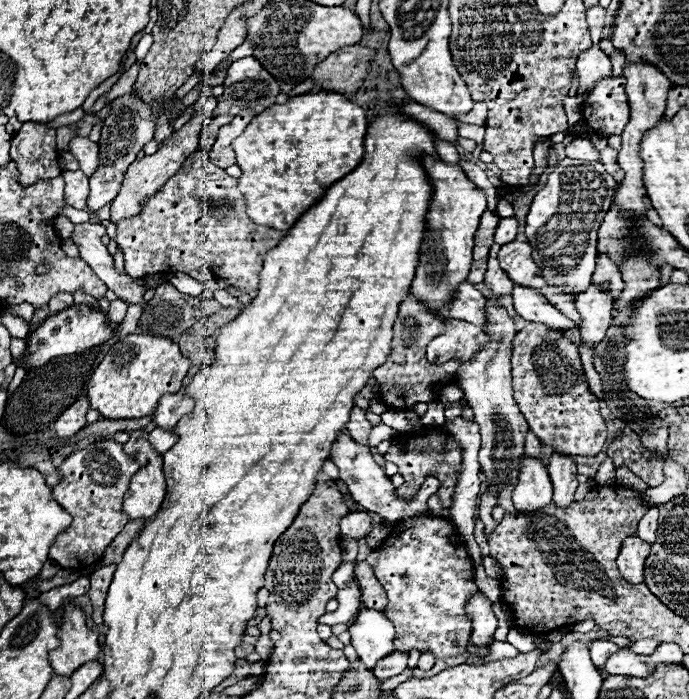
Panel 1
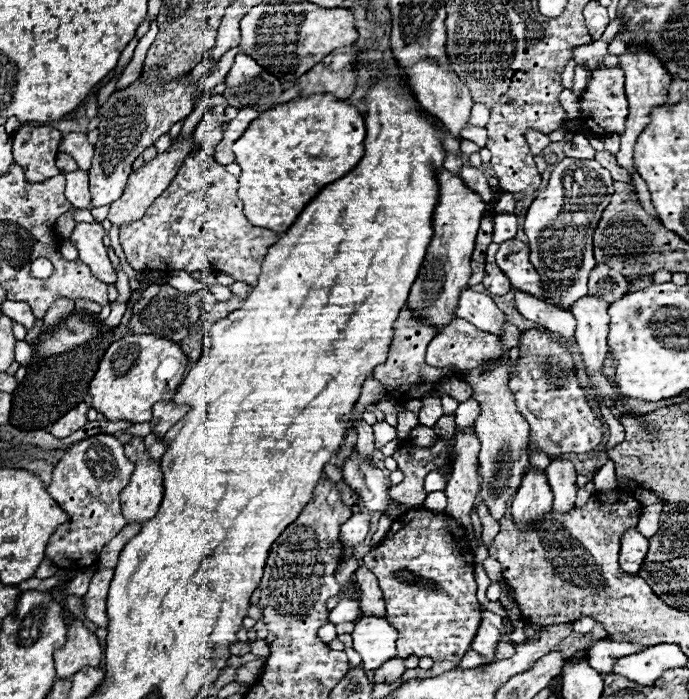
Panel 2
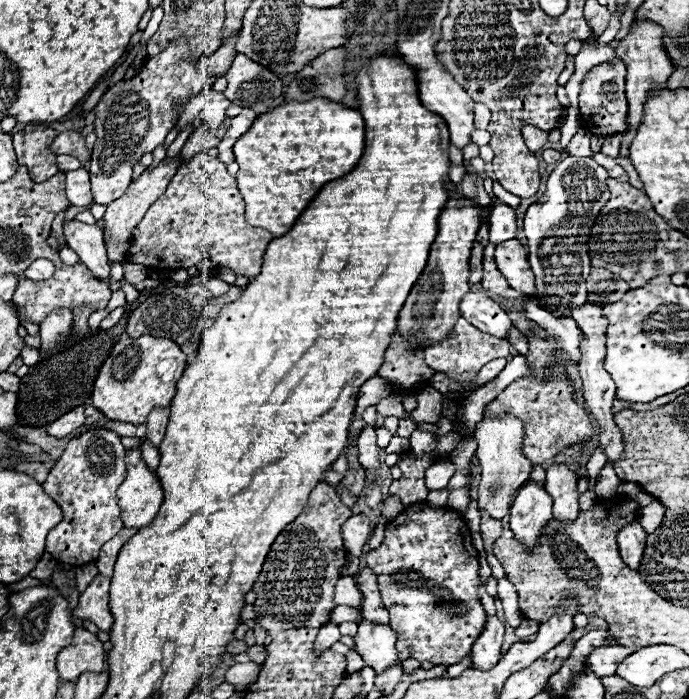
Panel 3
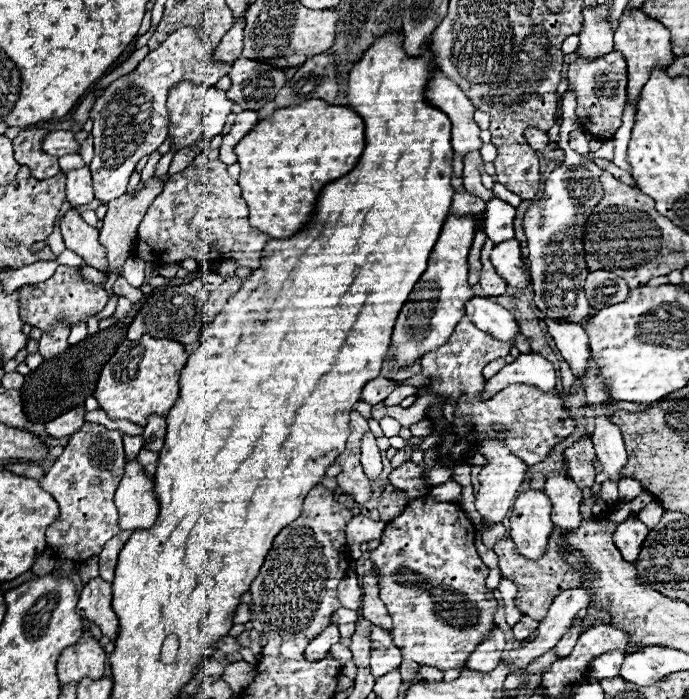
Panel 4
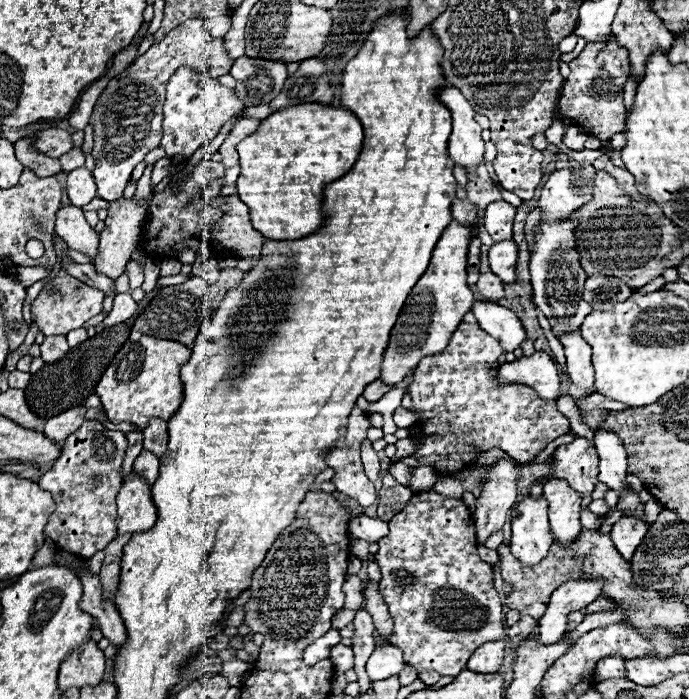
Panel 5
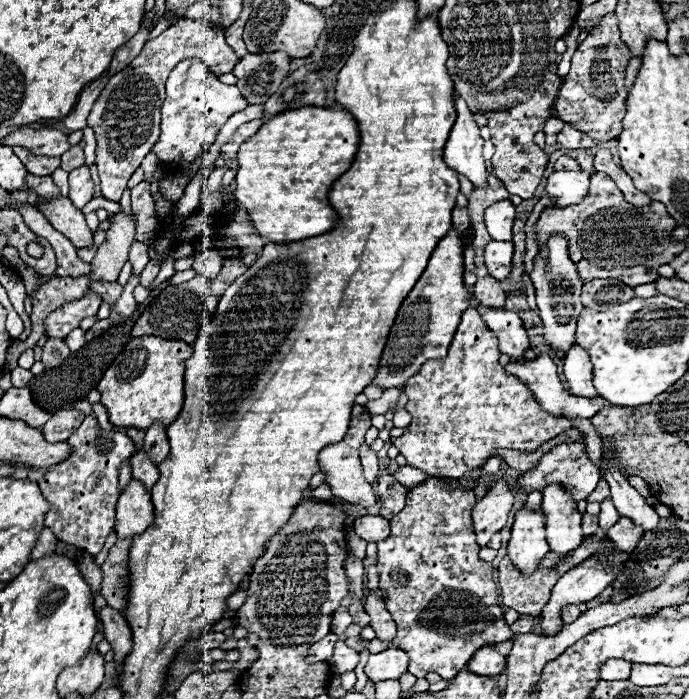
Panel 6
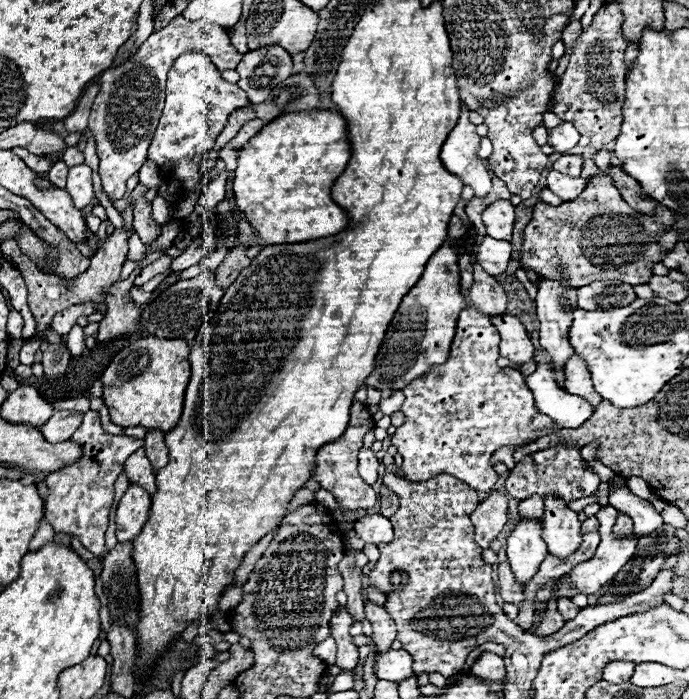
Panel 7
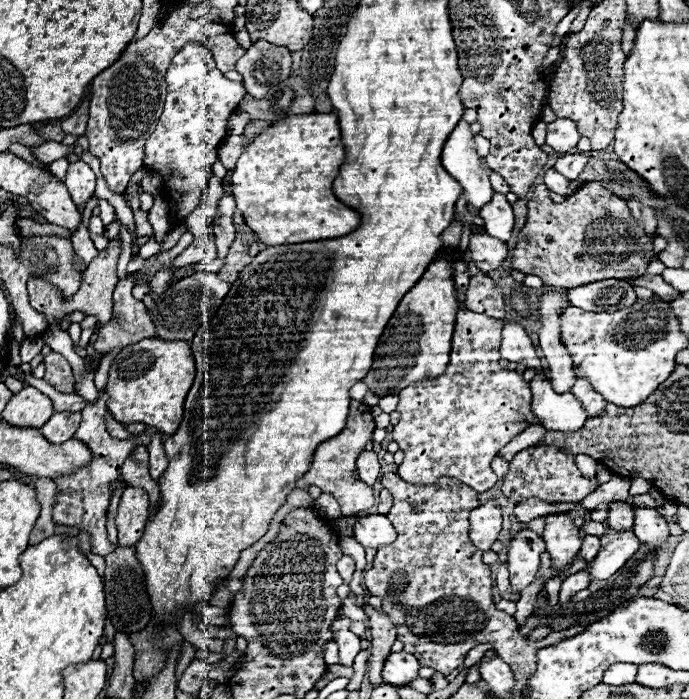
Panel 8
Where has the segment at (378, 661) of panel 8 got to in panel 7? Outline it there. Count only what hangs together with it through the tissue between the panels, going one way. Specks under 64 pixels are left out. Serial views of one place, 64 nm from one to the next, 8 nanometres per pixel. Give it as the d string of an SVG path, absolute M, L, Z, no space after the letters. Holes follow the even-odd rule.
M370 600L366 602L364 612L366 612L366 618L370 620L370 624L374 628L372 640L376 642L378 652L390 650L390 644L396 640L396 624L390 618L390 614L384 610L384 606L378 606L378 604L370 602Z

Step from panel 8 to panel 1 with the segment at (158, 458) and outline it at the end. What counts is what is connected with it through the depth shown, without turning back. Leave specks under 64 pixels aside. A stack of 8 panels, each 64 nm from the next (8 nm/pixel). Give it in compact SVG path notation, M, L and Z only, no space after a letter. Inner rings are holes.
M178 390L176 394L166 394L162 398L162 402L158 404L156 412L154 412L154 422L160 428L174 428L178 424L178 420L188 414L190 410L194 410L194 400L190 400L186 396L186 390Z

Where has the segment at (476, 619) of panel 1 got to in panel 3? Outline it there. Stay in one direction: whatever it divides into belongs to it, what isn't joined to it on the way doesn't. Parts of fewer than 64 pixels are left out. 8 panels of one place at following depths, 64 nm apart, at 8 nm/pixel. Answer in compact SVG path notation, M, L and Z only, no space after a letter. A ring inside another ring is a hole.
M488 616L486 626L472 646L472 666L478 670L490 670L502 656L504 622L498 616Z

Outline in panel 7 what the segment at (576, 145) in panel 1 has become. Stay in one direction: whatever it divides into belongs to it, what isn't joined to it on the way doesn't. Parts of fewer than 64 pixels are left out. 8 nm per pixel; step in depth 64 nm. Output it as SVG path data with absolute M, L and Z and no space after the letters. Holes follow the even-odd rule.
M562 122L560 126L556 126L554 130L548 132L548 144L554 146L556 152L568 152L570 148L574 148L578 144L578 130L570 124L570 122Z

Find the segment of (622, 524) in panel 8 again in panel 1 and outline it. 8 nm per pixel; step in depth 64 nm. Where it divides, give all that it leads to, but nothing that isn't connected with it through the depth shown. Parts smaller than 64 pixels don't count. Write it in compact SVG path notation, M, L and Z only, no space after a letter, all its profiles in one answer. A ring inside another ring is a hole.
M638 536L626 538L620 556L616 560L622 576L630 584L642 584L644 582L644 564L650 554L650 544L640 540Z

